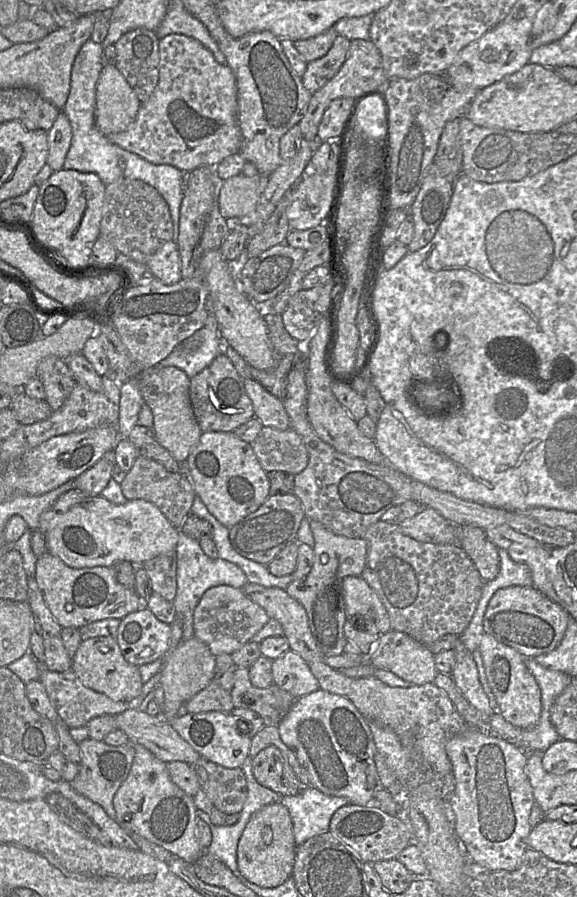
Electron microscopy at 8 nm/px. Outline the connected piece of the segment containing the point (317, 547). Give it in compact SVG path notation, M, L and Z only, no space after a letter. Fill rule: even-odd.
M309 520L309 525L314 537L312 568L304 578L292 581L285 591L305 609L310 631L322 653L325 656L337 656L343 654L347 642L344 634L347 616L342 581L347 576L361 575L366 564L368 544L364 538L334 534L315 520Z

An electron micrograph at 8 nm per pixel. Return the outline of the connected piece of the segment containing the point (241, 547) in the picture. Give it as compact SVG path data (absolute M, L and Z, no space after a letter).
M294 493L270 494L255 512L229 528L229 540L241 556L267 565L284 547L296 541L298 529L305 517L302 503Z

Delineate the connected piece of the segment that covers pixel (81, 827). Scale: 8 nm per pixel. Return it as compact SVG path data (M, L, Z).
M57 792L49 794L45 800L50 809L75 831L104 846L112 845L110 838L85 813L69 799Z

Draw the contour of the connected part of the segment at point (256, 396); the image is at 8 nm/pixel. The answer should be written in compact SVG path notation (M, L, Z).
M245 379L244 386L253 403L254 416L260 420L263 426L278 430L290 428L290 419L282 399L271 394L253 379Z

